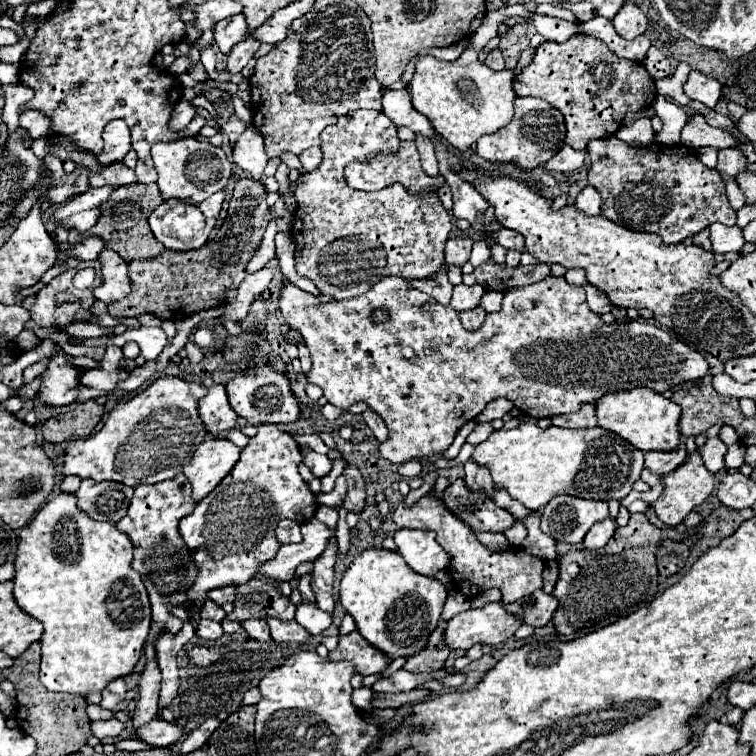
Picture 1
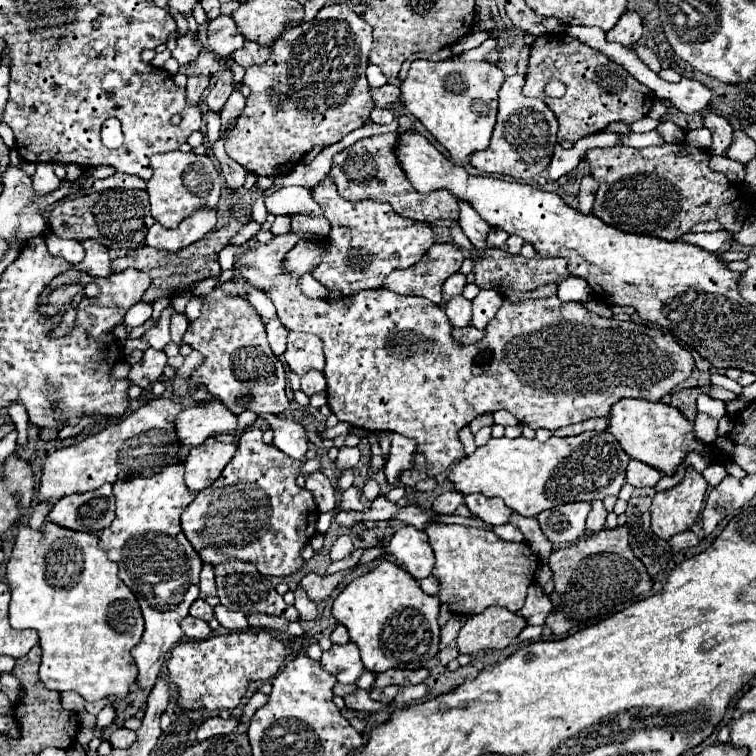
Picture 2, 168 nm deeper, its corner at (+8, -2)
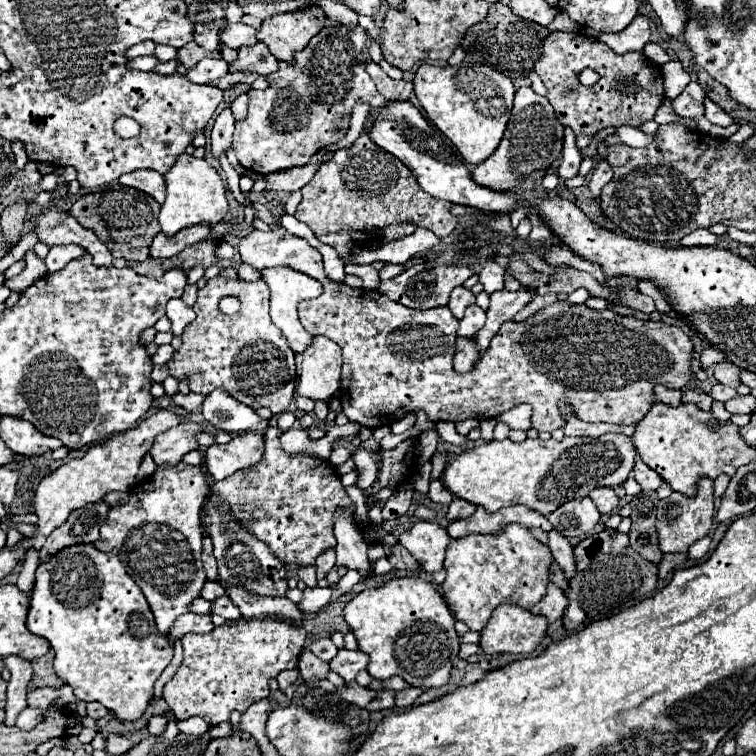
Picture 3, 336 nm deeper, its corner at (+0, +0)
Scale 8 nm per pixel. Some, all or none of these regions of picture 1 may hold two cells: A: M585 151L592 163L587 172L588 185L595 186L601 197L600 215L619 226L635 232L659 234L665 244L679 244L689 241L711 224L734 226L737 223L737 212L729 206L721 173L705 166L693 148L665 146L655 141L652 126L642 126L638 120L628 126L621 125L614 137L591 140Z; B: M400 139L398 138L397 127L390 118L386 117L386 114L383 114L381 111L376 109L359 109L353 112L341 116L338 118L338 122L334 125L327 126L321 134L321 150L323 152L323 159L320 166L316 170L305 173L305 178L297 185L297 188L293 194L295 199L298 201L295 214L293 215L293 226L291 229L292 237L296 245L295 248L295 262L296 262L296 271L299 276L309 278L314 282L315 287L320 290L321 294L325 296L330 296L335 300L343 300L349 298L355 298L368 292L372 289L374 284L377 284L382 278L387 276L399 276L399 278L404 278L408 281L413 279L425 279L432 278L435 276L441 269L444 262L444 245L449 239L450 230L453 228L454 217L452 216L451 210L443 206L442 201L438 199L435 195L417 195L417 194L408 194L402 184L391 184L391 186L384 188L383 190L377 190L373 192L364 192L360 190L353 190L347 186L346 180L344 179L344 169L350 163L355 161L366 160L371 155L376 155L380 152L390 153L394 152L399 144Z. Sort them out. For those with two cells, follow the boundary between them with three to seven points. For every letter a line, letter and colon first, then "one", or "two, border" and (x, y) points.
A: two, border (614, 135), (634, 146), (648, 145), (654, 141)
B: one

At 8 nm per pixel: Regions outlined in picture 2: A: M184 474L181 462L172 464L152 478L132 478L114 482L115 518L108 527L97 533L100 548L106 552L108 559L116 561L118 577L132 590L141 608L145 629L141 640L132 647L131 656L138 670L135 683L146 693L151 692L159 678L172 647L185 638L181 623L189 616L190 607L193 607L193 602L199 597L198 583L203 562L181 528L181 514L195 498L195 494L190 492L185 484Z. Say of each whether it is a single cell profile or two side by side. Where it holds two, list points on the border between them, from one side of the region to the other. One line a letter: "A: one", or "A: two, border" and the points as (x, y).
A: one

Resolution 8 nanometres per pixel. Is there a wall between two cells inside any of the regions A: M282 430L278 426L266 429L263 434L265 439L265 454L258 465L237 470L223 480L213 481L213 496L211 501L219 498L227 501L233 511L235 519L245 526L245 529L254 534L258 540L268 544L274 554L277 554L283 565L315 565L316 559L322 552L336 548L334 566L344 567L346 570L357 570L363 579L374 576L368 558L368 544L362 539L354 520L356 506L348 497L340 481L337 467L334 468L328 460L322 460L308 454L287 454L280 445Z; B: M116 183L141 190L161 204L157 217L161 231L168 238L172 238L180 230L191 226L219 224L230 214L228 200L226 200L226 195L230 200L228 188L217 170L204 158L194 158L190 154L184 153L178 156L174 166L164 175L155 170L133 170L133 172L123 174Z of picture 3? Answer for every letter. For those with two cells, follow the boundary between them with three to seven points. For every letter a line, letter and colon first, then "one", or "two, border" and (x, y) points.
A: two, border (355, 523), (344, 508), (340, 508), (333, 515), (335, 547)
B: two, border (164, 175), (165, 198), (161, 205)

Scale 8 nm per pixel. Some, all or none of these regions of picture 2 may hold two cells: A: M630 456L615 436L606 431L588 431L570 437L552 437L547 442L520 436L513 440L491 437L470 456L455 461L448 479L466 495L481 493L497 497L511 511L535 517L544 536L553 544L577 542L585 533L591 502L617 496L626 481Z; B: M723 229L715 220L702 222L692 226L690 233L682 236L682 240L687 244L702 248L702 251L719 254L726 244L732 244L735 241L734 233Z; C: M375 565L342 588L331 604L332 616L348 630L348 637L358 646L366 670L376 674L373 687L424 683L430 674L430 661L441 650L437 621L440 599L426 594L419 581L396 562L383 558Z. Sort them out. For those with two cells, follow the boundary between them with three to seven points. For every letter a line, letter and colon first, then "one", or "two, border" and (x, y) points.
A: two, border (590, 503), (584, 500), (560, 503), (540, 511), (534, 516)
B: two, border (722, 230), (706, 232), (690, 233)
C: two, border (427, 666), (420, 666), (414, 669), (390, 667), (376, 675)

